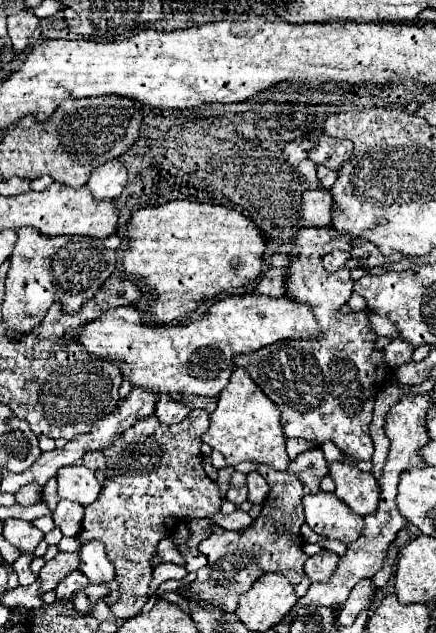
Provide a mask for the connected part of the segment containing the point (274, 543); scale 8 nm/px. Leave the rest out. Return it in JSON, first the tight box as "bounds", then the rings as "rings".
{"bounds":[188,447,328,613],"rings":[[[318,447],[300,453],[294,461],[290,461],[286,471],[276,471],[268,465],[258,465],[256,471],[270,485],[270,493],[262,507],[262,515],[256,521],[252,521],[248,529],[242,531],[226,531],[222,527],[212,529],[212,535],[198,545],[200,553],[206,555],[208,563],[202,569],[198,569],[198,577],[192,583],[192,591],[188,593],[200,597],[202,601],[220,605],[228,613],[236,611],[240,595],[244,595],[250,589],[250,585],[264,573],[280,573],[292,585],[296,585],[302,579],[304,563],[308,559],[308,555],[302,551],[304,541],[300,535],[300,525],[304,523],[302,497],[308,493],[318,493],[322,477],[328,475],[324,453]]]}

